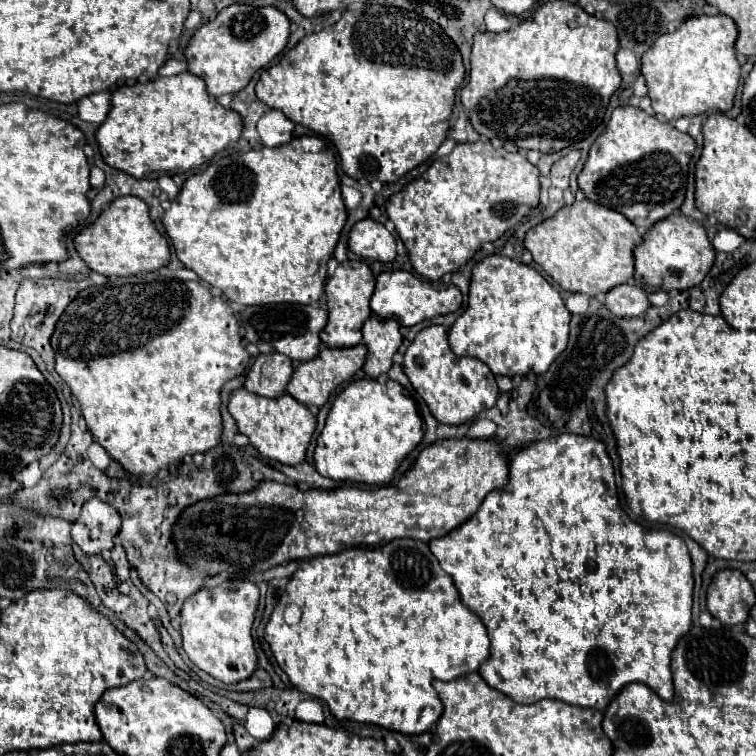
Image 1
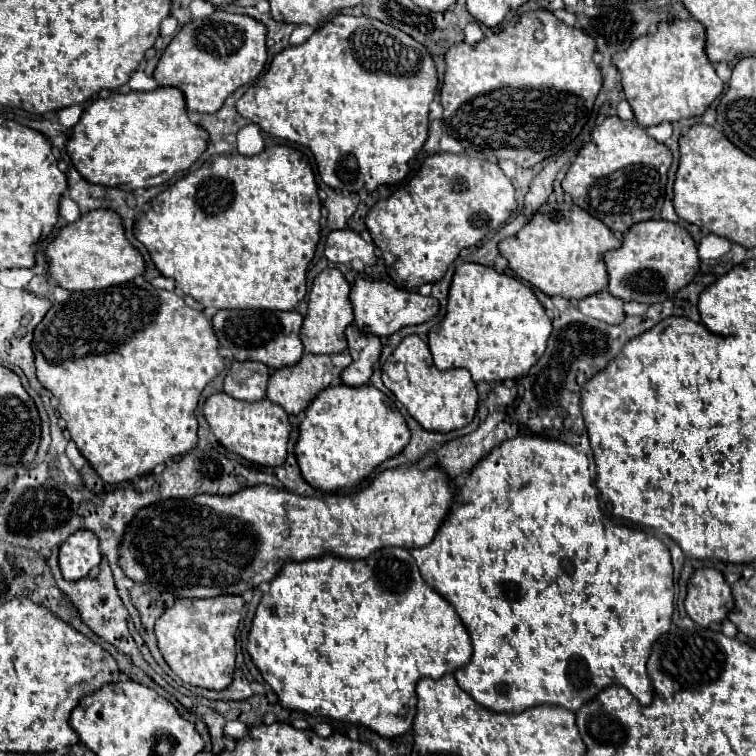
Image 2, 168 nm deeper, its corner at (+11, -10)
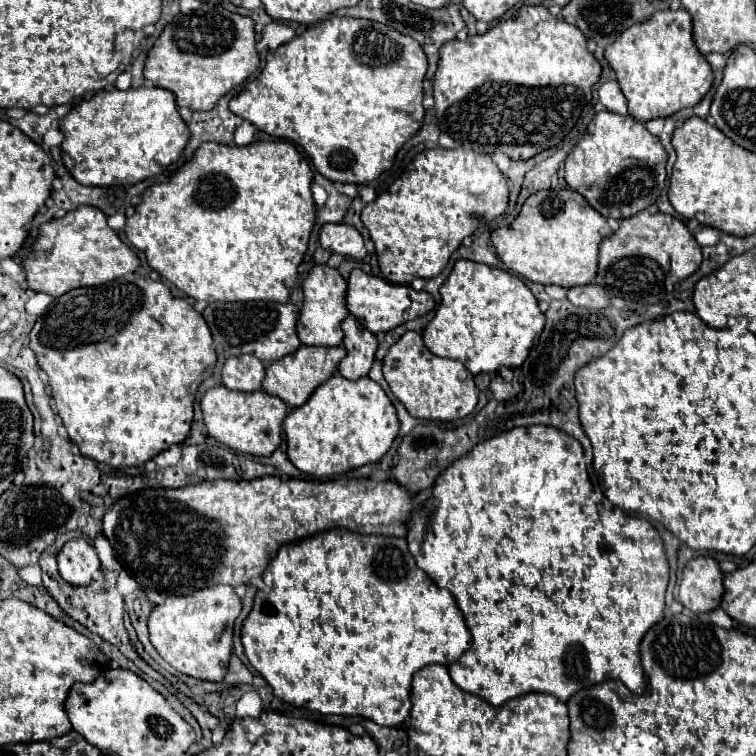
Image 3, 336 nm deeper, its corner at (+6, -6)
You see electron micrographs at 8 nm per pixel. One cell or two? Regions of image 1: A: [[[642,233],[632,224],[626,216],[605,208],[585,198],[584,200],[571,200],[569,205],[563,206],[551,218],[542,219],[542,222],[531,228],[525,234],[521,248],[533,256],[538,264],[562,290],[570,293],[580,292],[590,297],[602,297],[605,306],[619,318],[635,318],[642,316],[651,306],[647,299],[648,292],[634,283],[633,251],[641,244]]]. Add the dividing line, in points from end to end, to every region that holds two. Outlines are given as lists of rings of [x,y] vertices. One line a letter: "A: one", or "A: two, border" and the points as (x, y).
A: two, border (632, 282), (614, 285), (601, 296)

